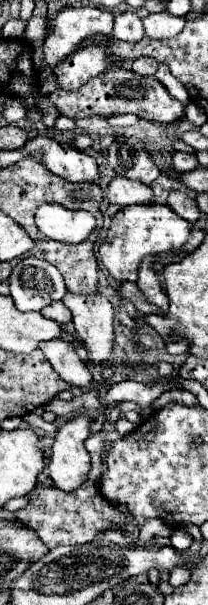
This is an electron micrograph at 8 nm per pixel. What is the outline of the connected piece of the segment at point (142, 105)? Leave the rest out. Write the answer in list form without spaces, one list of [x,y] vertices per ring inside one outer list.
[[[114,69],[106,71],[92,81],[88,81],[78,91],[54,91],[50,95],[50,101],[58,107],[60,115],[66,115],[70,119],[86,119],[92,115],[138,115],[140,119],[158,121],[158,123],[172,123],[182,117],[184,105],[174,99],[166,87],[156,77],[142,77],[134,71],[126,69]]]

